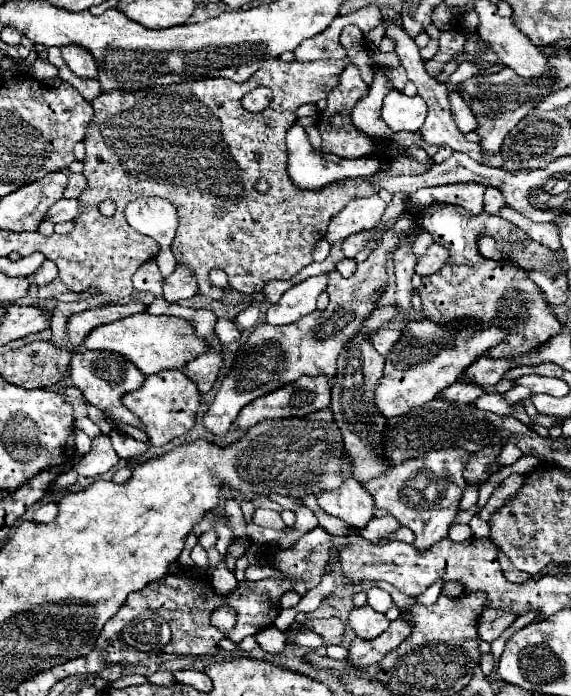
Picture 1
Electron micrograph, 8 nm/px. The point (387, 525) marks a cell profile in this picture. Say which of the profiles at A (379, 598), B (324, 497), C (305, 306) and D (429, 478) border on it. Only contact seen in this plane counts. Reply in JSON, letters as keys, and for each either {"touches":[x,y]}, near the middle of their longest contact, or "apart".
{"A":"apart","B":{"touches":[367,523]},"C":"apart","D":{"touches":[396,518]}}

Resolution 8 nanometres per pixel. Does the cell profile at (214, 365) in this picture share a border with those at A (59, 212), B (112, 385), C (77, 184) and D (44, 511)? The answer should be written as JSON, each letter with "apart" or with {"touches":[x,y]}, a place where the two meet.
{"A":"apart","B":"apart","C":"apart","D":"apart"}

